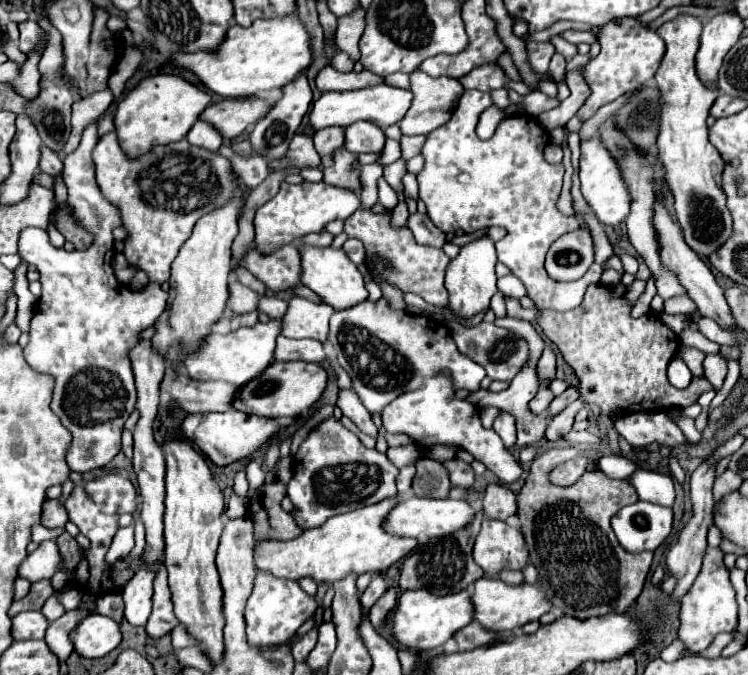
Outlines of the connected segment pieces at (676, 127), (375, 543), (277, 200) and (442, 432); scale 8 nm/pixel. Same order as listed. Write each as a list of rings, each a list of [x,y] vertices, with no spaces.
[[[680,15],[664,23],[656,33],[666,41],[666,55],[654,77],[664,99],[658,135],[658,159],[664,163],[666,183],[674,193],[676,219],[684,231],[688,247],[702,257],[710,257],[732,235],[732,217],[726,207],[726,193],[722,189],[724,161],[718,149],[714,149],[714,145],[708,141],[706,125],[710,107],[718,97],[718,89],[706,89],[706,85],[702,85],[694,73],[694,57],[698,53],[702,33],[702,23],[698,17]]]
[[[388,497],[376,505],[362,507],[344,515],[336,515],[328,519],[318,529],[308,529],[300,537],[292,541],[262,541],[256,543],[254,563],[262,571],[270,571],[274,577],[282,579],[302,579],[312,577],[316,583],[334,583],[344,579],[346,575],[362,575],[362,573],[382,573],[398,559],[406,557],[416,545],[416,539],[396,537],[382,529],[386,515],[398,503],[396,497]]]
[[[308,181],[302,185],[282,183],[278,195],[256,211],[254,217],[256,249],[260,253],[272,253],[282,245],[292,243],[300,235],[322,231],[324,225],[332,219],[348,219],[358,207],[360,207],[360,195],[352,189],[342,189],[326,183],[308,183]]]
[[[446,371],[434,375],[424,387],[402,393],[392,403],[388,403],[382,409],[382,421],[388,433],[404,433],[412,437],[414,443],[420,445],[422,449],[430,449],[434,445],[452,445],[456,449],[470,451],[504,485],[514,483],[522,475],[522,465],[502,445],[502,439],[494,431],[488,431],[482,427],[478,409],[470,401],[462,401],[456,397],[456,389]]]

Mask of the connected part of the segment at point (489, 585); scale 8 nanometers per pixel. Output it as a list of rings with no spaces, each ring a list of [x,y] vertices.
[[[482,577],[474,583],[472,603],[476,607],[474,619],[480,621],[486,629],[496,631],[496,633],[504,633],[514,627],[522,627],[524,623],[536,621],[540,615],[544,615],[552,609],[552,603],[548,601],[540,583],[530,585],[524,581],[522,585],[506,585],[500,579],[486,579],[486,577]]]

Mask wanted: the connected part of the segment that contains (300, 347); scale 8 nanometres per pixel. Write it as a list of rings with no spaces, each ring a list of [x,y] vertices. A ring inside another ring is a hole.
[[[278,337],[276,345],[276,359],[278,361],[312,361],[322,363],[326,359],[322,343],[314,339],[288,339]]]

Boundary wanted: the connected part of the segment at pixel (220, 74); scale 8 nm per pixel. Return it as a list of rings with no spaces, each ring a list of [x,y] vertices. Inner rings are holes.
[[[298,13],[258,19],[250,27],[234,25],[218,53],[178,53],[172,57],[174,65],[196,73],[212,93],[222,97],[252,97],[260,91],[282,89],[302,75],[312,61],[314,53],[310,47],[310,33]]]

